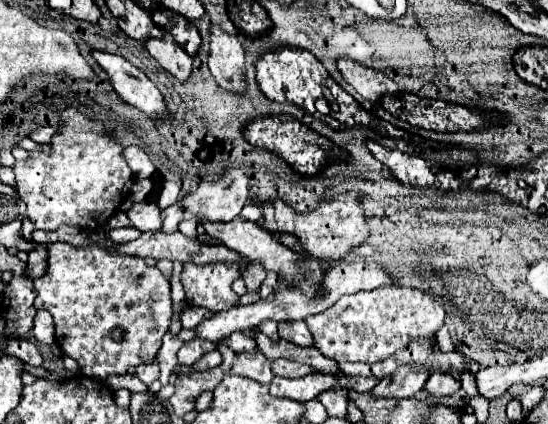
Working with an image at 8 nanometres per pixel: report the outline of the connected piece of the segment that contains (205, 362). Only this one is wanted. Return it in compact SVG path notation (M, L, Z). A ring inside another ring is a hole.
M213 350L213 352L205 354L201 360L197 360L197 364L193 364L191 368L181 368L179 374L181 372L191 372L191 370L209 370L209 368L219 366L219 364L221 364L221 352L219 350Z

